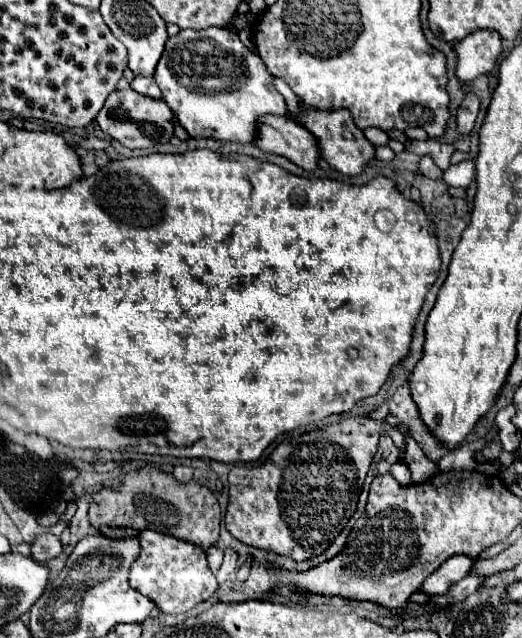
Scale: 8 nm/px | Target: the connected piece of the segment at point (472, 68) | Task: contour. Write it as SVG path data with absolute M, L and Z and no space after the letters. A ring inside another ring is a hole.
M480 29L454 44L458 62L456 78L460 82L474 80L480 74L494 70L498 56L502 54L500 34L491 29Z

